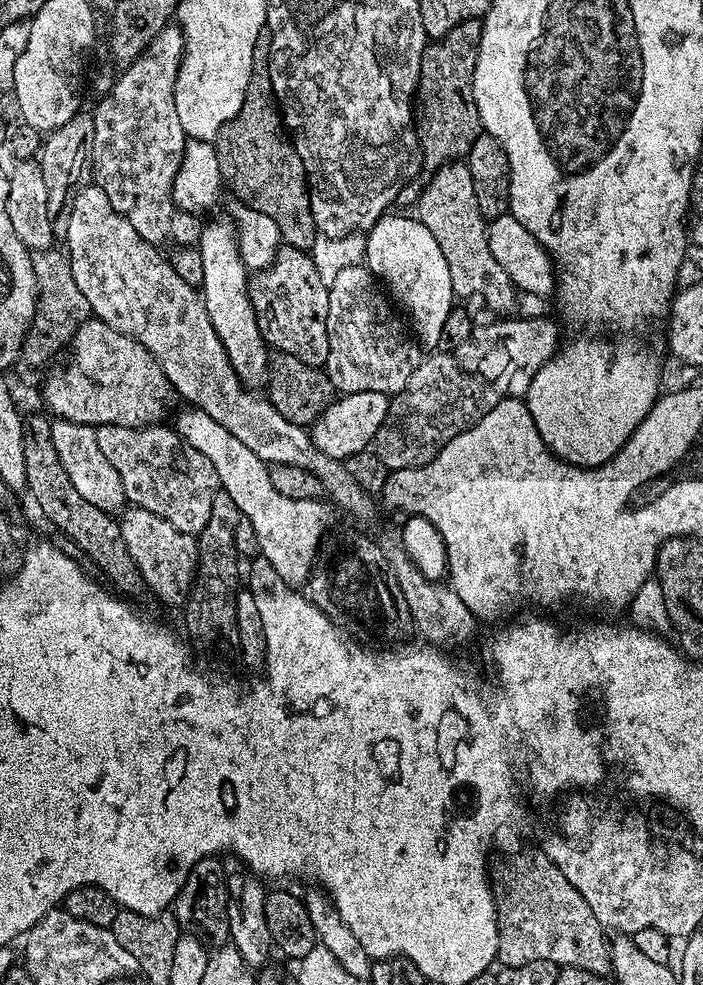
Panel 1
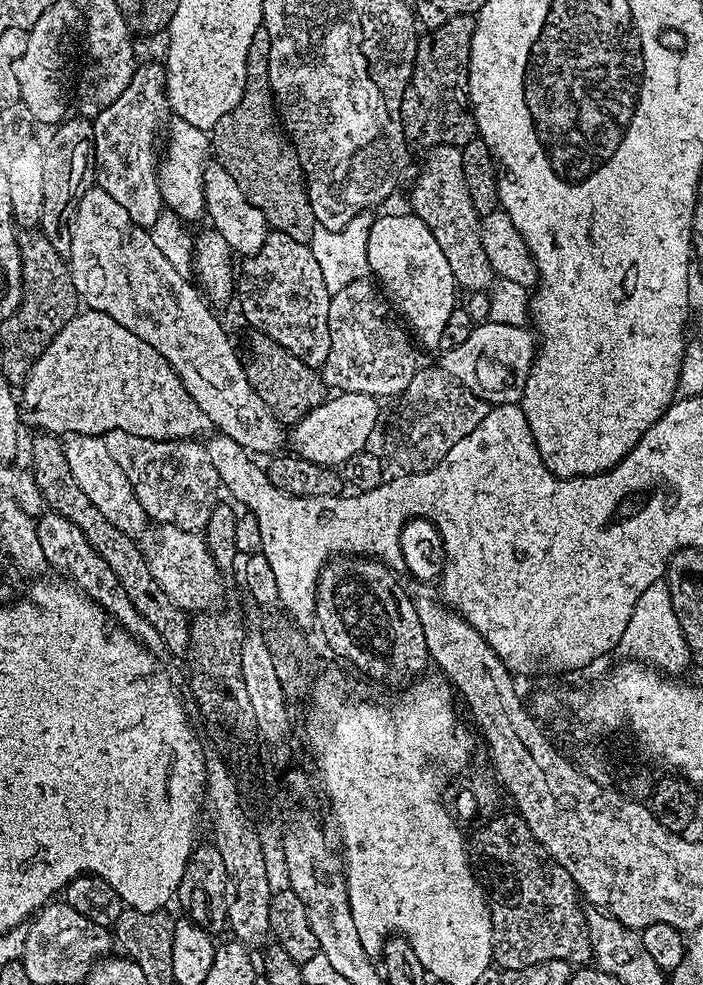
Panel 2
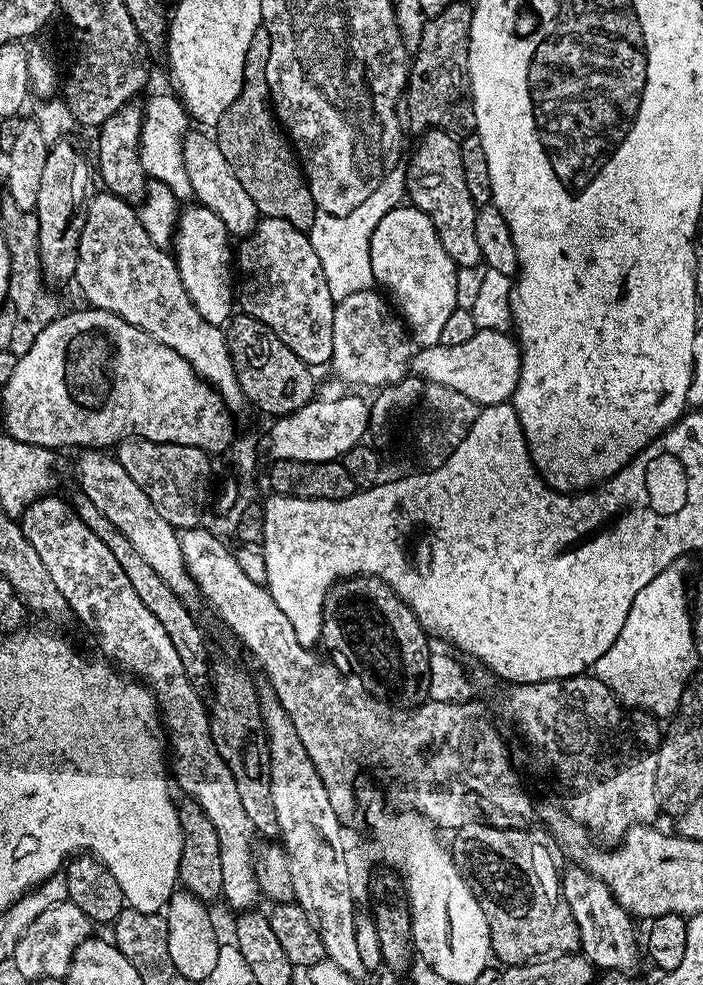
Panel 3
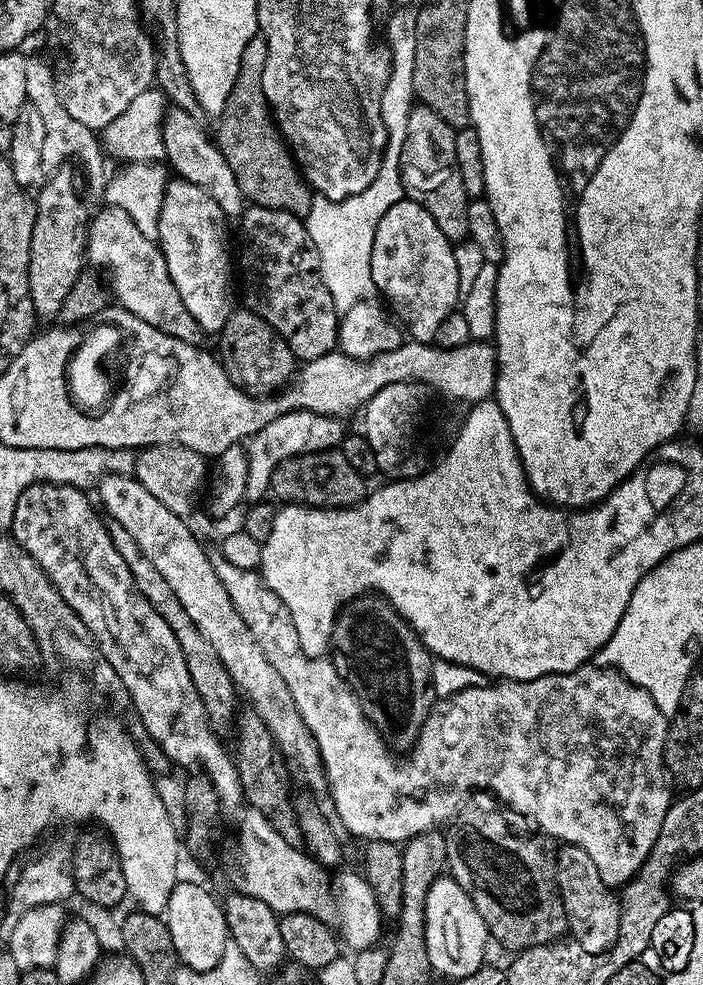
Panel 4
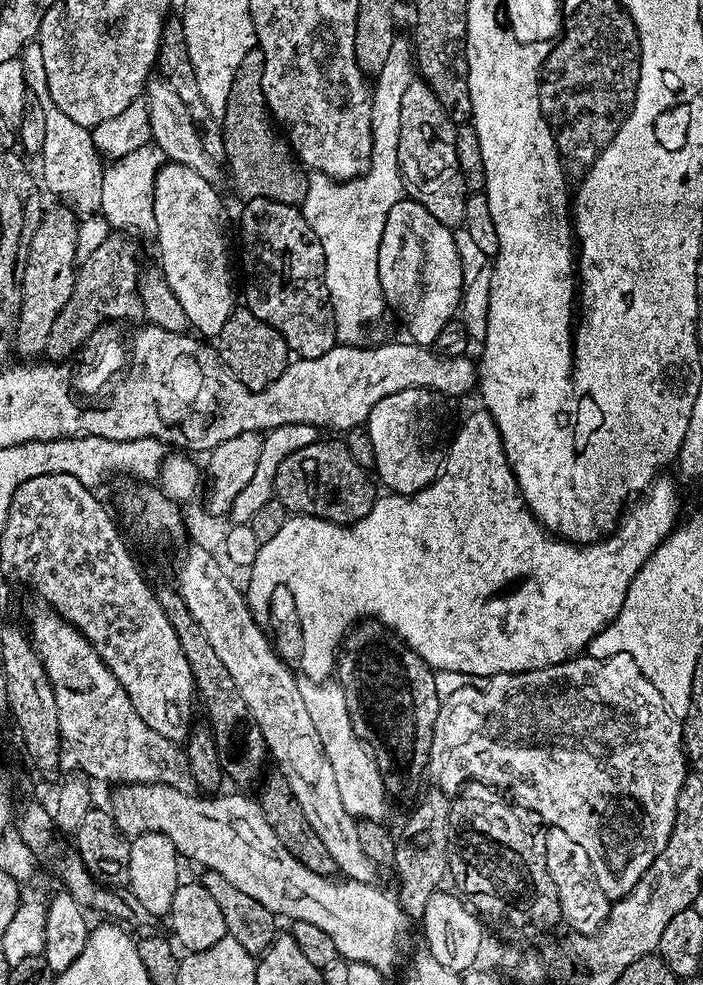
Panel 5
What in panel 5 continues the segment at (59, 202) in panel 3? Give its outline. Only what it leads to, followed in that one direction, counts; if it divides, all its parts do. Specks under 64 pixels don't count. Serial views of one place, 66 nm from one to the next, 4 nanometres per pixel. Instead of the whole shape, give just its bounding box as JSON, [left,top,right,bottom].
[14,207,78,358]

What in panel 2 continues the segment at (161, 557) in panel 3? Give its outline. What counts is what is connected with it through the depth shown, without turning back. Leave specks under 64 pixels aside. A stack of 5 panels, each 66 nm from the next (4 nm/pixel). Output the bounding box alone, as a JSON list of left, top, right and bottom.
[63,435,146,537]

